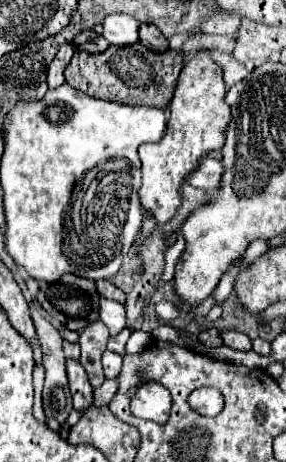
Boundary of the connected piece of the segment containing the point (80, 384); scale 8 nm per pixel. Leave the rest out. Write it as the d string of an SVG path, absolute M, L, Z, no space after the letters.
M67 360L67 376L69 376L69 388L73 394L73 408L83 412L93 406L93 386L87 380L87 374L83 366L75 360Z

